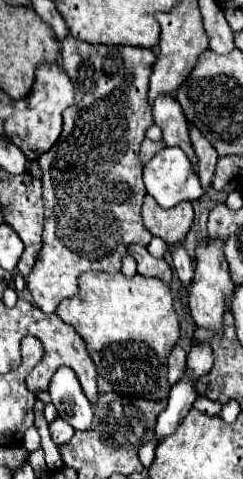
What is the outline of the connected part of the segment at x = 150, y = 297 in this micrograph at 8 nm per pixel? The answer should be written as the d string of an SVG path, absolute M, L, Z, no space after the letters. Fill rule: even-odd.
M86 273L80 277L78 285L80 293L72 299L64 299L58 305L56 313L84 339L86 349L98 369L100 393L114 391L120 395L144 397L150 401L166 399L170 391L170 385L166 381L166 359L180 339L180 321L174 311L174 297L170 287L160 279L150 279L144 275L134 275L128 279L122 273Z

